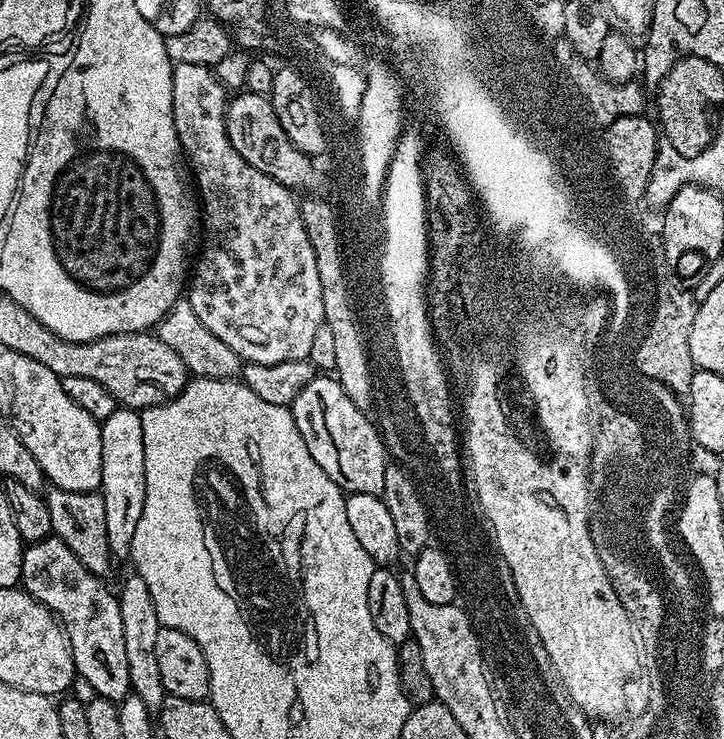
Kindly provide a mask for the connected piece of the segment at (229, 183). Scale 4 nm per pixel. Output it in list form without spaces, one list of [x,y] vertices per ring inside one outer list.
[[[177,64],[172,69],[172,125],[176,131],[176,137],[180,140],[183,155],[192,163],[191,175],[194,177],[195,187],[198,189],[198,200],[202,205],[202,232],[204,228],[204,245],[200,248],[200,257],[195,257],[194,267],[190,272],[190,279],[186,284],[186,298],[198,314],[198,322],[214,334],[214,338],[222,338],[238,354],[241,361],[249,364],[273,364],[274,362],[294,362],[295,360],[307,360],[310,354],[310,345],[318,326],[324,324],[324,307],[322,306],[322,282],[318,282],[318,262],[314,262],[314,246],[310,246],[310,238],[306,234],[306,226],[302,222],[302,214],[297,197],[284,184],[279,184],[274,178],[262,174],[262,170],[254,170],[238,150],[230,142],[226,134],[226,110],[228,109],[229,93],[220,84],[219,78],[213,69],[206,66],[186,66]]]

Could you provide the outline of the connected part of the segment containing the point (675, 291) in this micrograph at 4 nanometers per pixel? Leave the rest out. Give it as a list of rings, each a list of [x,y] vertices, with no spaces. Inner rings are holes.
[[[660,258],[655,261],[654,275],[656,283],[656,303],[651,314],[651,323],[644,341],[637,343],[634,349],[634,363],[638,371],[649,378],[656,379],[669,388],[677,397],[687,398],[690,394],[690,382],[698,371],[690,358],[690,326],[694,326],[696,302],[691,291],[680,285],[675,276],[673,265]]]

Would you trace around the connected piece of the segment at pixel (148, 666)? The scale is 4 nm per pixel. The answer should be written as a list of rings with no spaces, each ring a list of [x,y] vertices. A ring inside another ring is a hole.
[[[129,574],[120,592],[118,588],[118,599],[122,610],[122,635],[126,641],[126,666],[130,666],[131,693],[142,698],[142,702],[146,702],[153,714],[159,713],[166,693],[158,671],[158,657],[154,654],[158,643],[158,630],[162,627],[158,610],[154,610],[154,598],[150,598],[150,589],[140,576]]]

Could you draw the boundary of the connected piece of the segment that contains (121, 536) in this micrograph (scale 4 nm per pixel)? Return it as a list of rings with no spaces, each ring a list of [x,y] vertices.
[[[118,406],[110,418],[100,424],[102,434],[102,482],[99,486],[100,497],[106,506],[106,542],[110,542],[110,552],[117,561],[127,561],[132,555],[134,530],[138,530],[138,518],[142,518],[142,506],[146,502],[146,458],[140,412]]]

